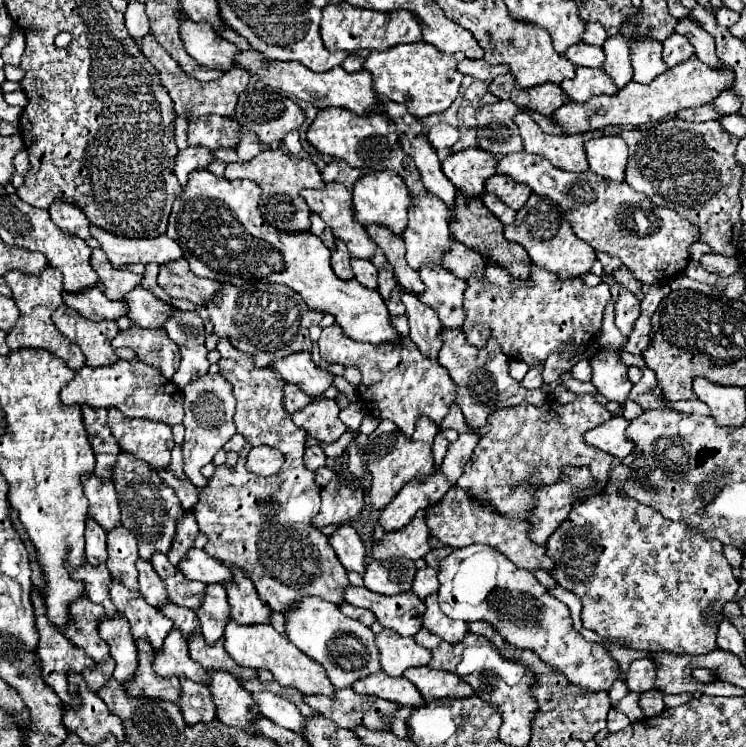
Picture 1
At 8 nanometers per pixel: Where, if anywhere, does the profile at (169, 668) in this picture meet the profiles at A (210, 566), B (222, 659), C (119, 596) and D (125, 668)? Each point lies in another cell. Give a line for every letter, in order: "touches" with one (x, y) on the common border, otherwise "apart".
A: apart
B: touches (195, 661)
C: touches (163, 642)
D: apart

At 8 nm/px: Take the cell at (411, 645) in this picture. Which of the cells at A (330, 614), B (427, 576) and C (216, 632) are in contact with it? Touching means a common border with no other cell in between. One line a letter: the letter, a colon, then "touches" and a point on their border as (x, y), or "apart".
A: touches (379, 652)
B: apart
C: apart

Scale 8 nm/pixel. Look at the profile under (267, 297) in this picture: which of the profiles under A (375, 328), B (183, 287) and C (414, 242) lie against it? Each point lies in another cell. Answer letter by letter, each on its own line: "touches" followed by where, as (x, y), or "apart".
A: touches (283, 285)
B: touches (213, 298)
C: apart

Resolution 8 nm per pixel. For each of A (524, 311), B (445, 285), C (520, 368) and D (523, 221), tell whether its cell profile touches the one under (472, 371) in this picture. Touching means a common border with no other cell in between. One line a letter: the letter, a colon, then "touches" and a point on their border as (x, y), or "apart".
A: touches (486, 345)
B: touches (452, 328)
C: touches (511, 375)
D: apart

